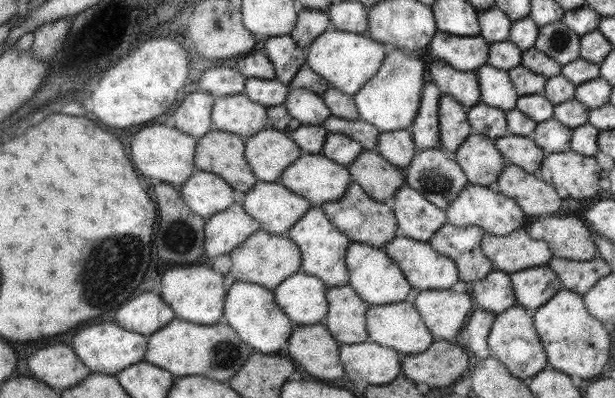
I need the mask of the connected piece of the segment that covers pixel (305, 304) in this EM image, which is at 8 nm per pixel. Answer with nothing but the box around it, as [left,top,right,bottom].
[273,270,328,325]

